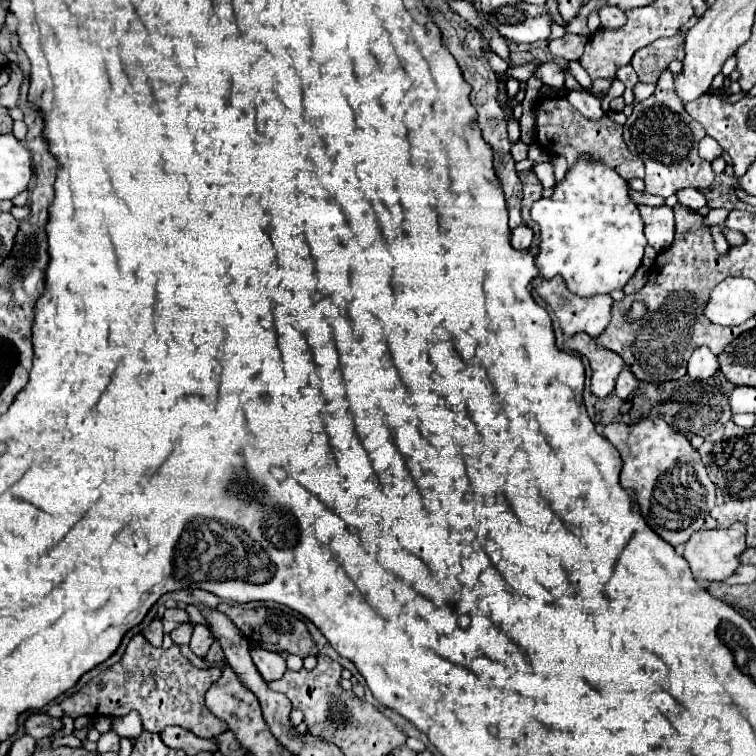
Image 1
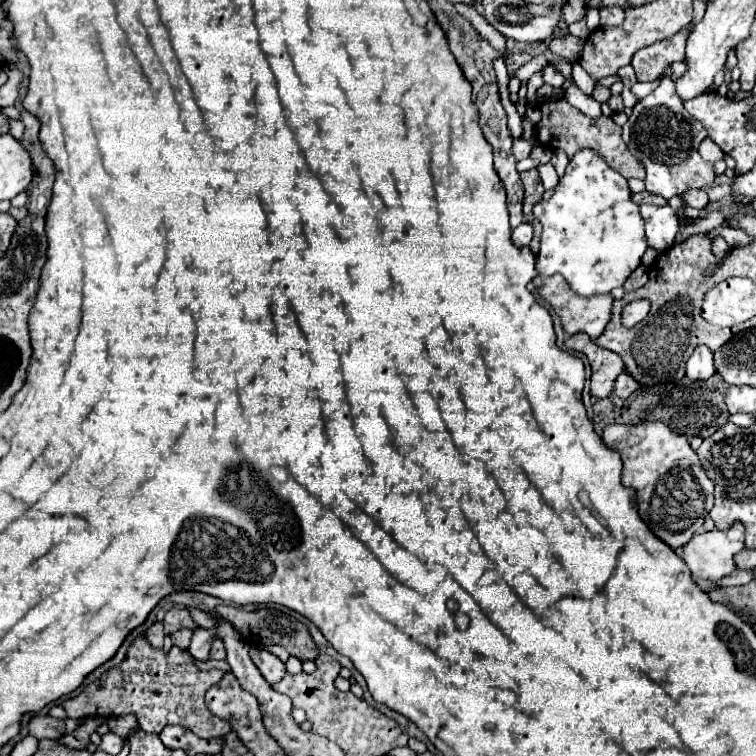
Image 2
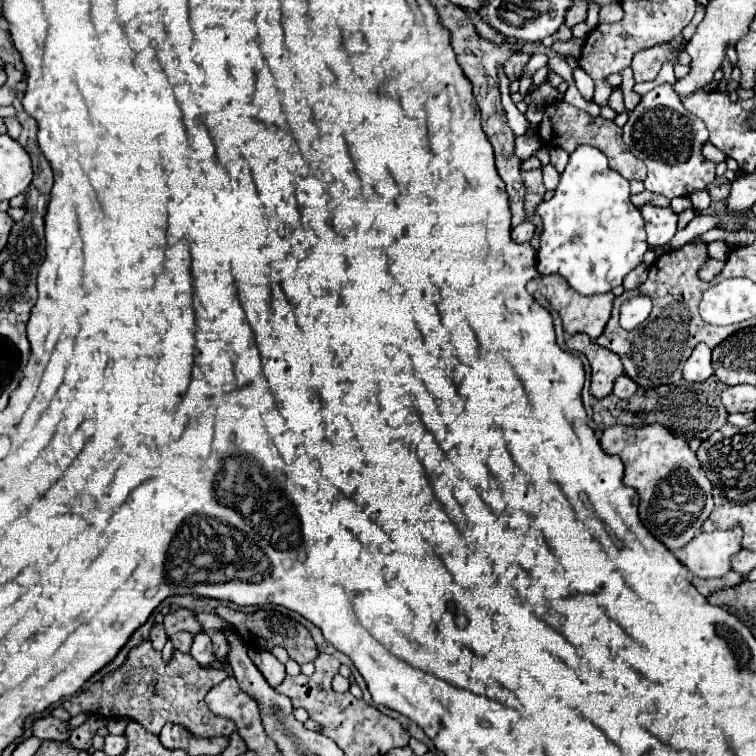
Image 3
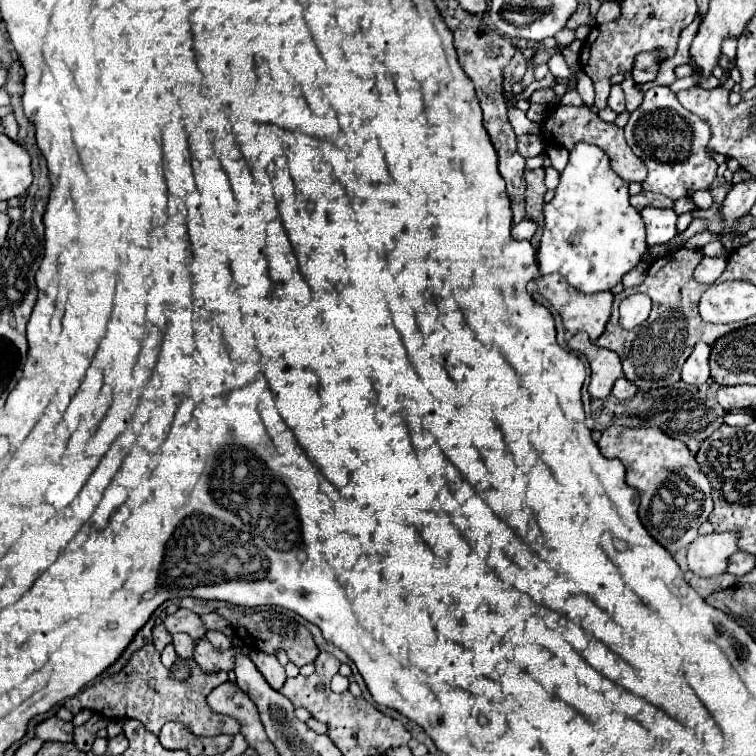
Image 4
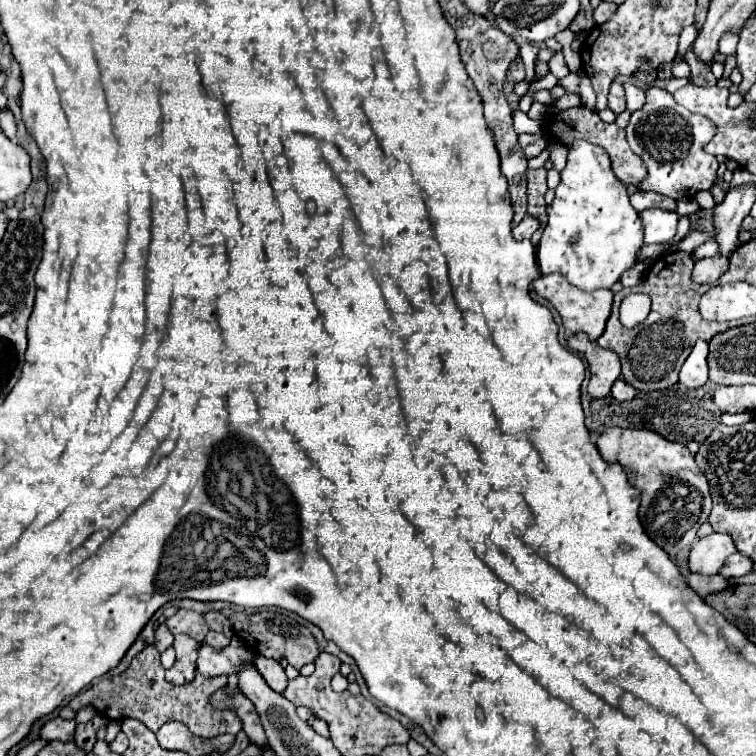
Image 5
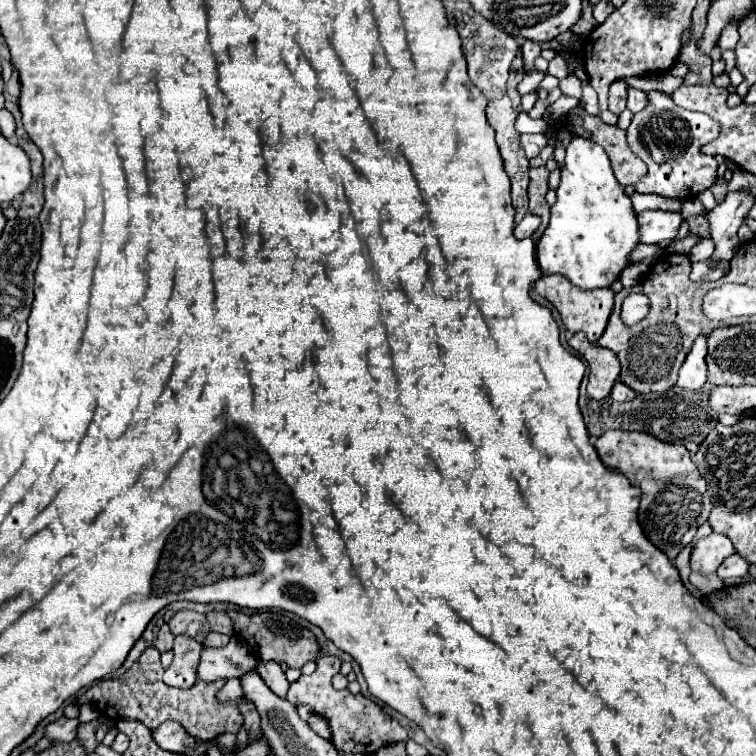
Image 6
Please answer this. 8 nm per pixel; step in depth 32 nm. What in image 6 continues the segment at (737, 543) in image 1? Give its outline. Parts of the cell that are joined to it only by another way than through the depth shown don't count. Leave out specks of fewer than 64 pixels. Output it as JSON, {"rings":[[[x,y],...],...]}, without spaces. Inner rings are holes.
{"rings":[[[712,532],[710,536],[694,542],[692,558],[690,558],[690,568],[694,572],[712,574],[734,552],[736,550],[732,546],[732,540],[728,540],[728,536]]]}

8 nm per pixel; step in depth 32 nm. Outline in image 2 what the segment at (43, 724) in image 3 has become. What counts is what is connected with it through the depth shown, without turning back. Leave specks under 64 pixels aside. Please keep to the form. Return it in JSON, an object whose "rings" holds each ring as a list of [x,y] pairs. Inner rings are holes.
{"rings":[[[36,714],[34,718],[30,718],[28,722],[28,732],[42,740],[42,738],[60,738],[64,734],[64,722],[62,720],[56,720],[52,716],[44,716],[44,714]]]}

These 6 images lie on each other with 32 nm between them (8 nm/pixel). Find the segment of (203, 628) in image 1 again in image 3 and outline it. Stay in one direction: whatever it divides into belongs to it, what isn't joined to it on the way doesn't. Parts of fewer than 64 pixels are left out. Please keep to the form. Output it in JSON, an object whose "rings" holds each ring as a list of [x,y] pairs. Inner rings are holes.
{"rings":[[[200,632],[200,636],[194,636],[190,654],[192,654],[192,656],[196,658],[196,662],[202,664],[202,666],[208,666],[212,660],[216,660],[216,658],[212,656],[212,642],[210,642],[210,636],[208,636],[206,632]]]}

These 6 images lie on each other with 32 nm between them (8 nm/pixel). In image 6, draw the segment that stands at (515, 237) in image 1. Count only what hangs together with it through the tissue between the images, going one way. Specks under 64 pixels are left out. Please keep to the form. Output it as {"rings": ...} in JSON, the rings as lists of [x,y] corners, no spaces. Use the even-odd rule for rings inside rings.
{"rings":[[[526,214],[526,216],[522,218],[522,222],[514,228],[514,236],[516,236],[518,240],[530,238],[530,236],[536,232],[538,226],[540,226],[540,218],[534,216],[534,214]]]}

